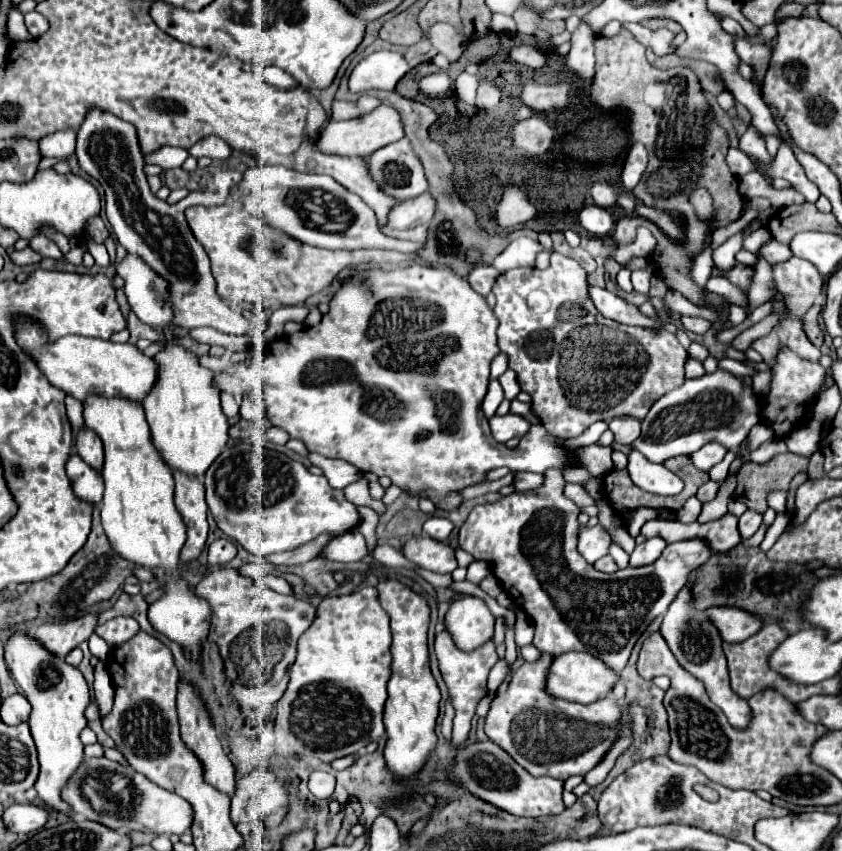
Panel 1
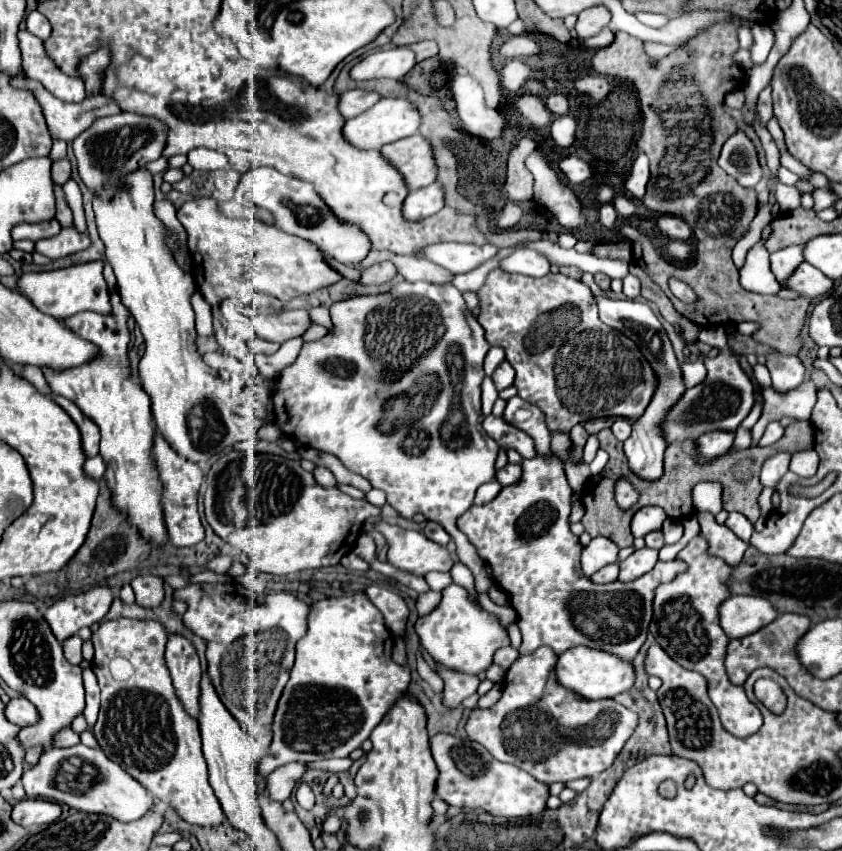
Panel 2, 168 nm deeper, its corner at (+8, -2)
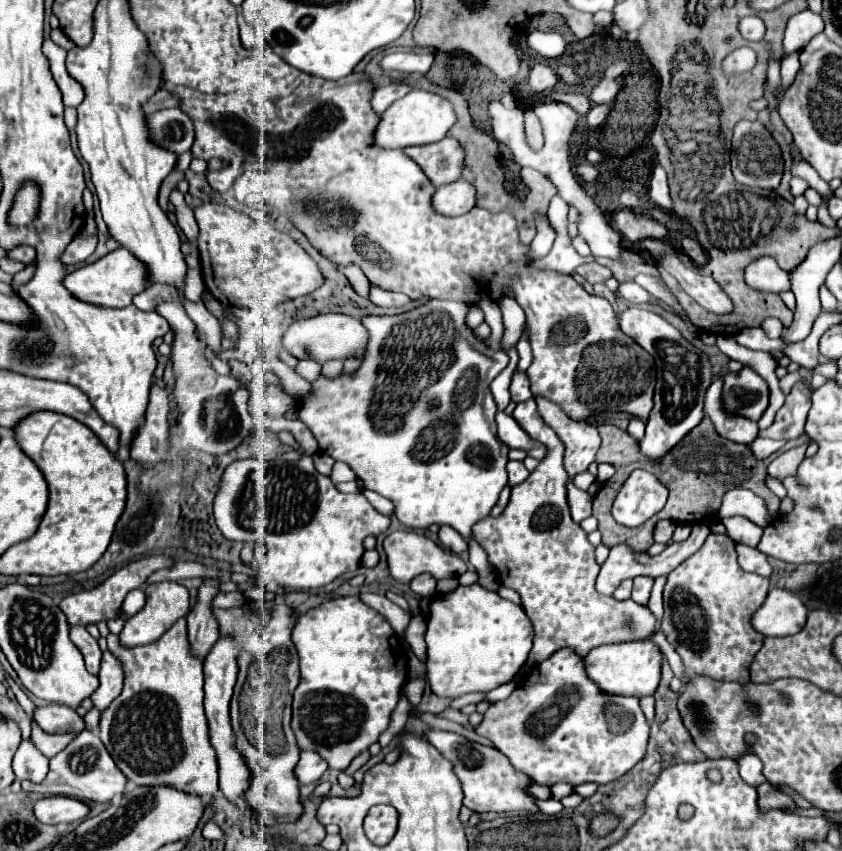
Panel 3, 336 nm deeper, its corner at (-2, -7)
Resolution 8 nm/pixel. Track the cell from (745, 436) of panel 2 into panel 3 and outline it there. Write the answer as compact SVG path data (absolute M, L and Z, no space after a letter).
M803 383L793 385L791 393L785 399L785 405L777 411L773 425L759 431L759 435L769 439L783 439L783 441L799 439L801 435L805 435L803 427L809 407L811 407L811 391Z

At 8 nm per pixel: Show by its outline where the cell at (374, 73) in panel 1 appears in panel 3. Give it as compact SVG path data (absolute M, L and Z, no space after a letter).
M395 51L381 61L381 69L395 69L403 73L427 73L435 55L433 53L415 53L415 51Z

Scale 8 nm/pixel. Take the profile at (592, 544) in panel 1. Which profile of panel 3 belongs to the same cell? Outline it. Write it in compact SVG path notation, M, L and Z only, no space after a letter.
M703 523L693 525L693 531L691 531L691 535L689 535L685 541L681 541L681 543L669 543L669 547L667 547L661 555L657 555L657 557L651 557L651 555L647 555L647 553L637 553L637 551L633 551L633 549L627 547L627 545L615 545L615 547L611 549L607 561L601 565L601 573L599 573L599 577L597 577L597 591L599 591L601 595L609 595L609 597L611 597L613 591L621 585L623 579L635 579L635 577L639 577L639 575L645 575L645 577L653 577L653 579L655 579L655 577L659 577L659 575L667 575L667 573L673 571L679 563L683 563L687 557L691 557L691 555L705 543L707 535L709 535L709 527L707 527L707 525L703 525Z

